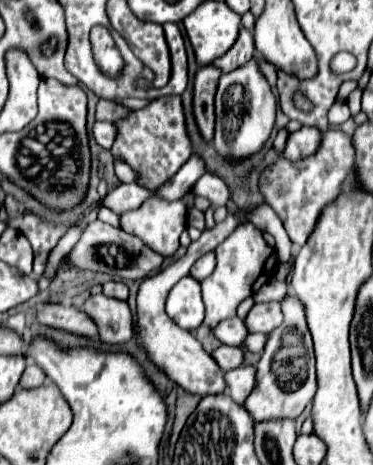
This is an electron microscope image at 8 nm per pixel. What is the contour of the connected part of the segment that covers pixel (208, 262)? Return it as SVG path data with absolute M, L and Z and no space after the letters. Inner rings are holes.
M207 252L205 256L201 256L201 258L193 264L189 276L193 276L195 280L201 282L201 280L205 280L213 270L215 270L215 254L213 254L213 252Z

